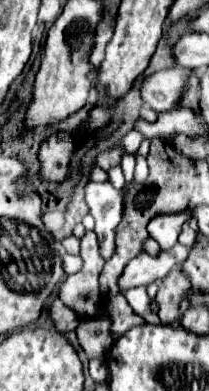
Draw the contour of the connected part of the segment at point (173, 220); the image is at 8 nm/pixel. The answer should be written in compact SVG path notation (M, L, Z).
M175 212L175 214L159 214L155 216L147 230L149 230L149 236L153 240L157 240L157 244L167 250L171 248L173 244L177 244L177 236L181 232L181 224L189 220L189 212Z

